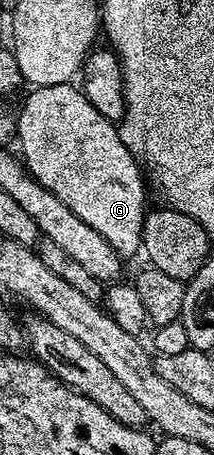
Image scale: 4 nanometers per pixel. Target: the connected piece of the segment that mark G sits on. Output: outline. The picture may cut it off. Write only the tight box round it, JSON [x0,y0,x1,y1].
[16,82,146,260]

